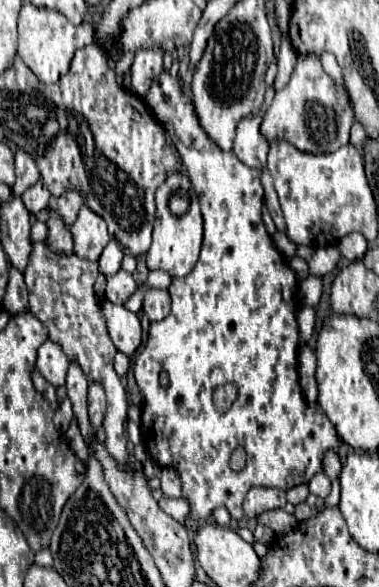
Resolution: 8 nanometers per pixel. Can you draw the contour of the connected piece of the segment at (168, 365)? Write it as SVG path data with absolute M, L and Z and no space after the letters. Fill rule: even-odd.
M163 71L151 85L151 89L147 91L145 95L145 101L151 109L151 113L157 117L157 121L167 129L167 133L171 135L179 155L181 155L181 161L187 169L187 175L193 183L193 189L197 189L197 195L199 195L199 203L201 203L201 213L203 213L203 221L205 221L205 237L203 237L203 247L201 247L201 255L199 255L199 261L197 265L193 267L193 271L185 277L173 277L171 281L171 287L169 287L169 295L171 295L171 313L163 319L163 321L157 321L157 323L151 323L151 329L149 329L149 339L147 339L147 345L143 347L143 351L137 355L137 359L134 361L133 372L135 379L137 379L137 385L145 397L145 409L143 409L143 417L141 417L141 433L143 433L143 443L151 455L151 459L159 465L159 467L173 467L179 471L181 475L181 481L183 481L183 497L189 499L191 503L191 517L193 519L209 519L211 517L211 511L215 507L227 507L231 517L237 517L241 519L243 517L243 511L241 511L241 503L247 495L247 491L251 487L277 487L277 489L291 489L295 485L301 485L301 483L309 483L309 479L321 471L321 459L323 459L323 453L327 449L337 449L339 445L339 439L337 439L337 433L335 433L335 427L333 423L325 417L325 413L319 409L319 407L309 407L303 399L303 393L301 393L301 387L299 387L299 375L297 375L297 337L299 337L299 329L297 329L297 321L295 321L295 307L297 307L297 279L295 279L295 273L289 269L287 265L287 259L273 247L273 241L271 237L267 235L265 227L263 227L263 221L261 221L261 207L263 207L263 187L259 183L259 177L261 177L261 171L259 169L251 169L247 165L243 165L237 155L233 151L223 151L219 149L211 139L209 135L203 131L201 123L199 123L199 117L195 115L195 107L193 103L187 99L187 95L183 93L177 77L171 77L169 71ZM161 371L167 371L169 373L169 385L163 387L161 381L159 381L159 373ZM225 383L233 383L237 387L237 399L235 403L231 405L229 411L225 413L219 413L213 405L213 391L215 387L219 385L225 385ZM237 447L243 447L245 453L247 453L247 465L241 469L241 471L233 471L229 467L229 457L231 453L237 449Z

